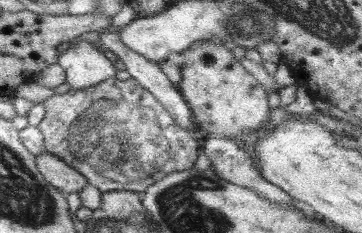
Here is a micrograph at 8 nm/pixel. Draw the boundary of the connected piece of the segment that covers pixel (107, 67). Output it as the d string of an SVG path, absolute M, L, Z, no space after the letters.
M72 42L60 57L58 65L65 71L66 82L74 89L95 86L116 75L116 67L93 43Z

